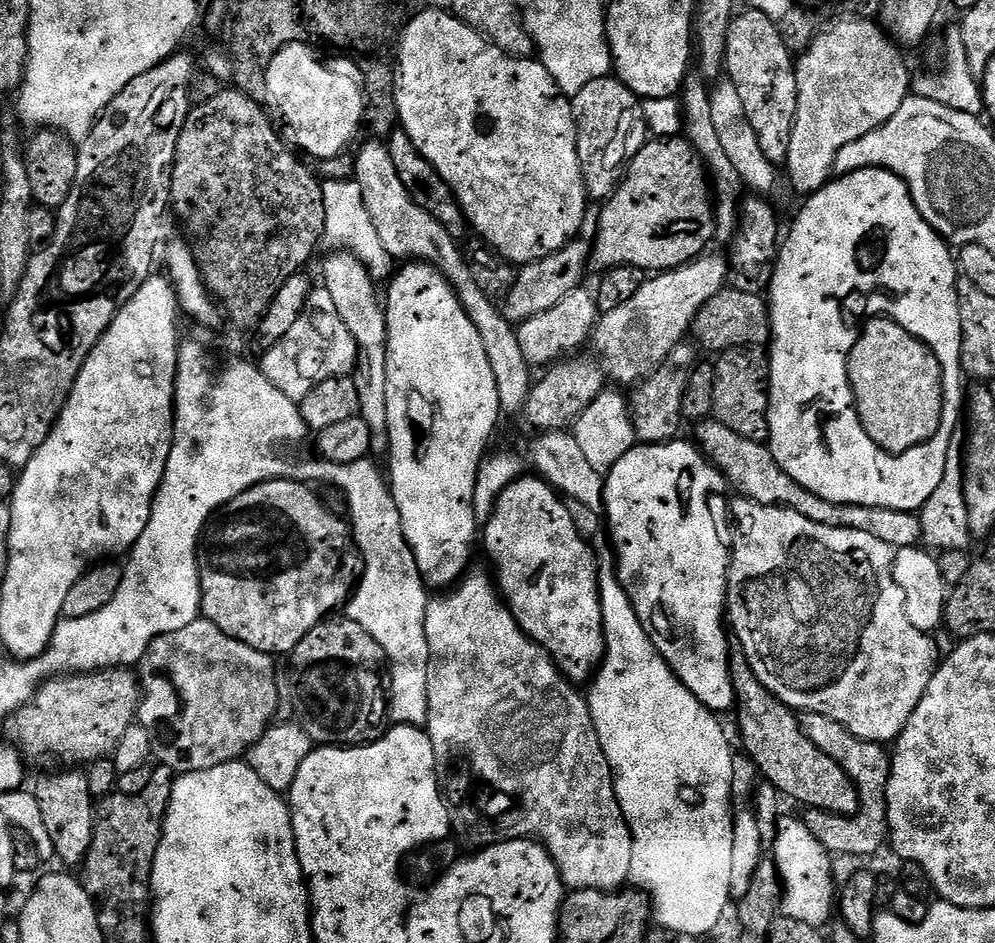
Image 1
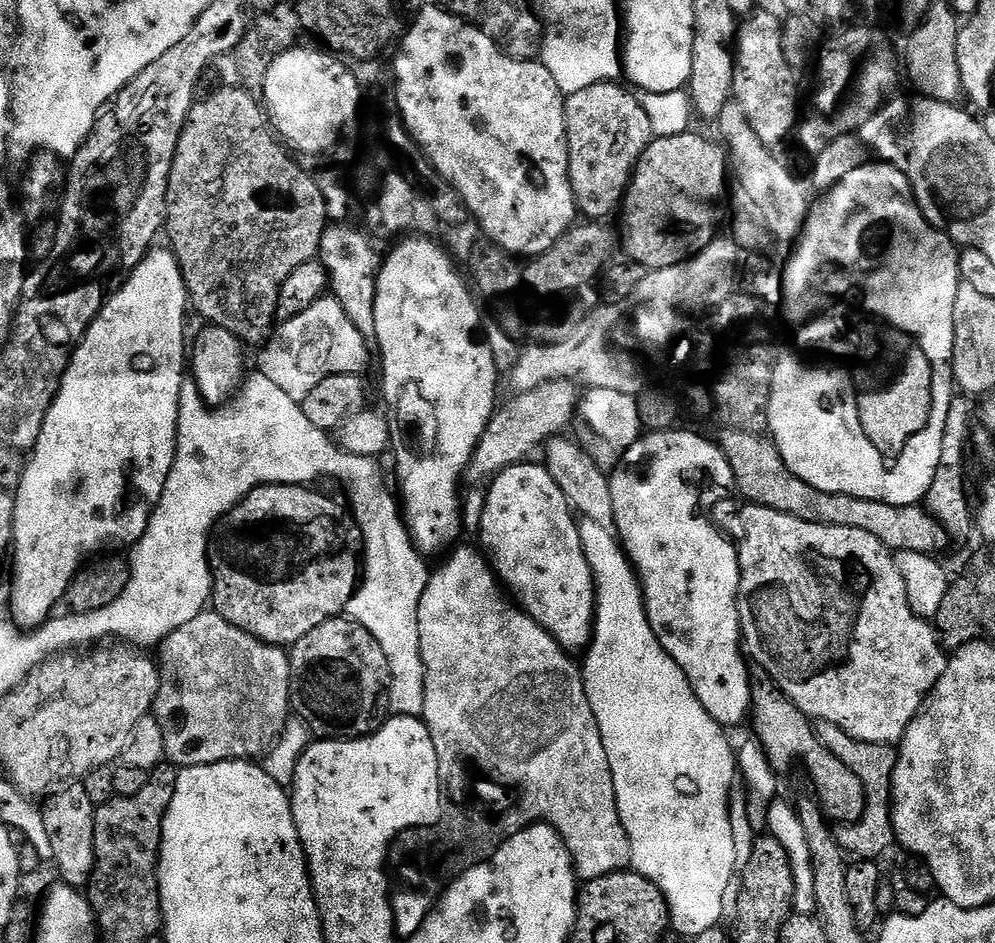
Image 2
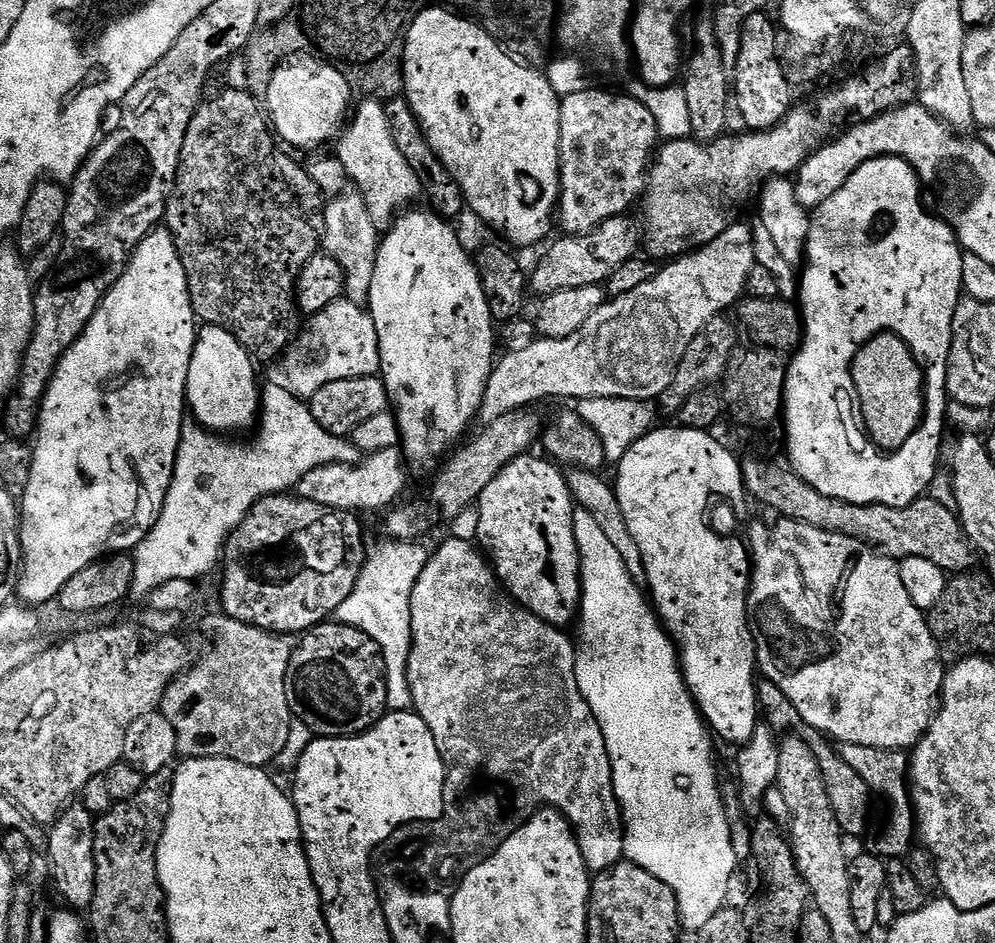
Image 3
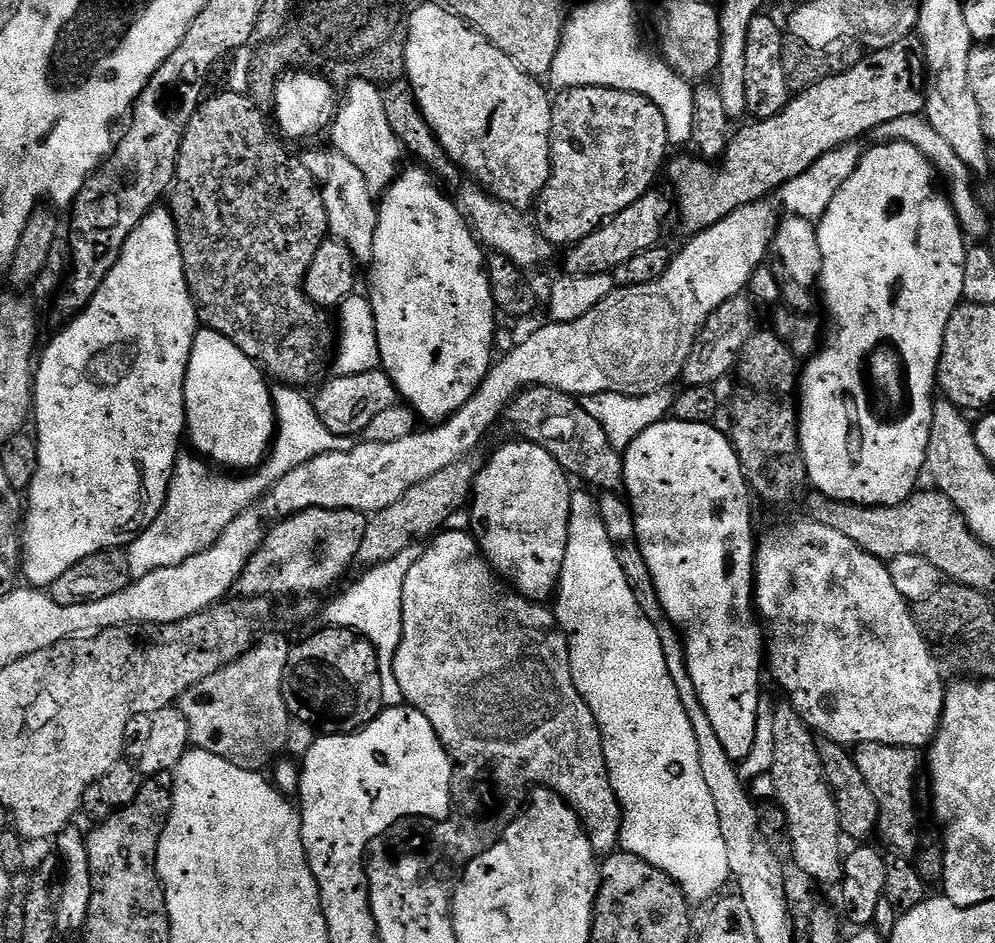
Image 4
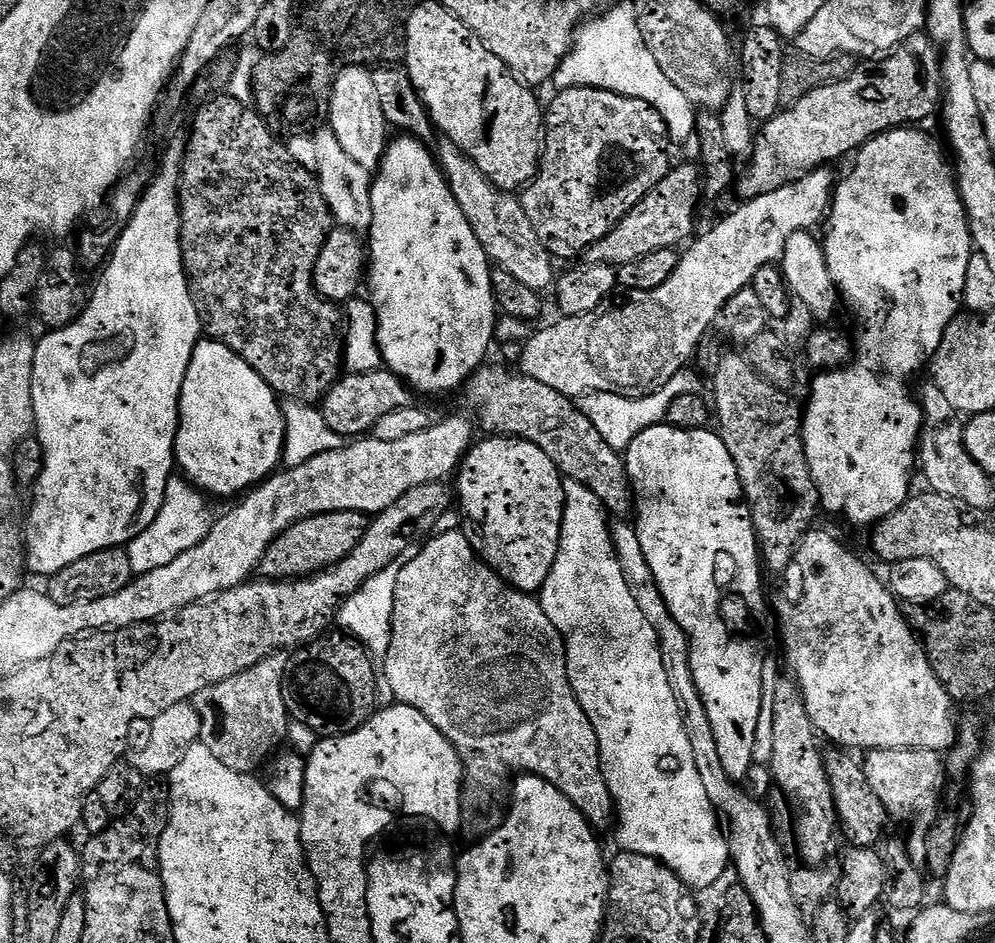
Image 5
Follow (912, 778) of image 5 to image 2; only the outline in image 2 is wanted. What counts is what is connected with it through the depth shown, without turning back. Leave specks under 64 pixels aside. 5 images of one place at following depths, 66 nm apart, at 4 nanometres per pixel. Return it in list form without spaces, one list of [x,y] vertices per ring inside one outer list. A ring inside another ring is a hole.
[[[817,720],[814,727],[818,738],[826,746],[826,750],[830,750],[830,754],[842,758],[842,762],[846,762],[846,766],[850,766],[850,770],[854,770],[854,774],[858,774],[858,778],[862,778],[862,786],[868,795],[868,805],[860,823],[841,824],[835,829],[838,846],[845,854],[856,860],[879,861],[880,856],[886,855],[896,844],[896,831],[892,825],[892,779],[894,778],[897,749],[891,744],[862,742],[858,738],[846,734],[846,730],[834,726],[834,722]]]

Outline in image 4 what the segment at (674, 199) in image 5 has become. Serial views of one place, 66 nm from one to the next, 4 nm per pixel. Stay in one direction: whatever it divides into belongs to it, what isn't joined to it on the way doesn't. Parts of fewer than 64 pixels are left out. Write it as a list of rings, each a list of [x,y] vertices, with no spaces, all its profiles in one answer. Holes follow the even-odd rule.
[[[649,190],[645,196],[638,198],[626,210],[622,210],[611,220],[607,220],[598,231],[582,238],[582,242],[571,245],[567,249],[568,257],[564,260],[563,271],[570,276],[586,274],[611,274],[622,262],[630,258],[638,258],[646,250],[657,247],[661,243],[660,235],[664,232],[664,223],[668,220],[670,200],[657,190]]]

